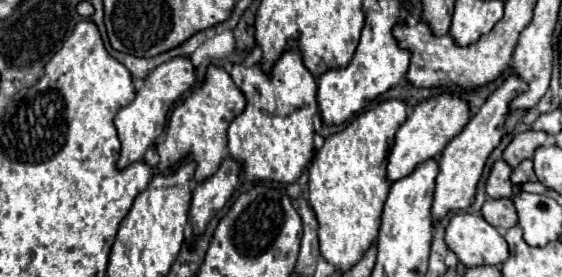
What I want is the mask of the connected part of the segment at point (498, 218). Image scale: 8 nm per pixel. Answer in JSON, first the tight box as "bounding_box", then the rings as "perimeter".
{"bounding_box":[482,198,518,230],"perimeter":[[[510,198],[504,200],[486,200],[482,206],[482,216],[488,224],[492,224],[498,230],[508,230],[512,226],[518,224],[518,216],[516,216],[516,208],[512,204]]]}

